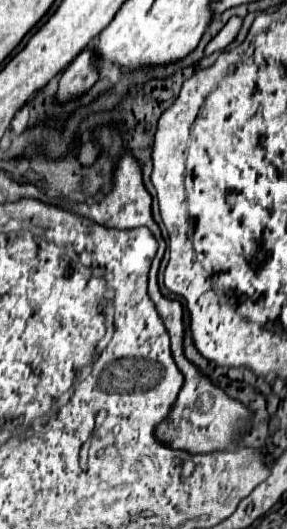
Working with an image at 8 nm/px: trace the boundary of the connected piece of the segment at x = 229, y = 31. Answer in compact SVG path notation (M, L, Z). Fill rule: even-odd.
M238 16L230 18L230 20L228 20L228 24L218 32L218 36L210 40L210 44L206 46L204 54L206 54L206 56L210 56L210 54L212 54L212 52L216 52L216 50L220 50L220 52L222 52L228 44L232 44L232 42L236 40L236 36L238 36L238 32L240 32L240 26L242 26L242 18L238 18Z

